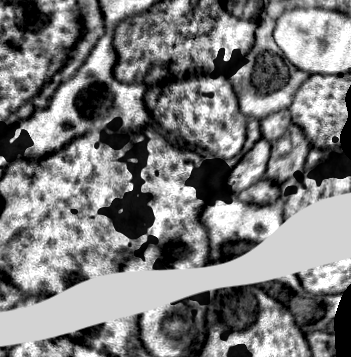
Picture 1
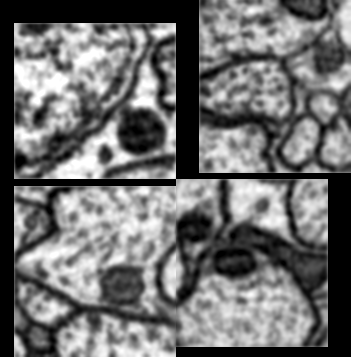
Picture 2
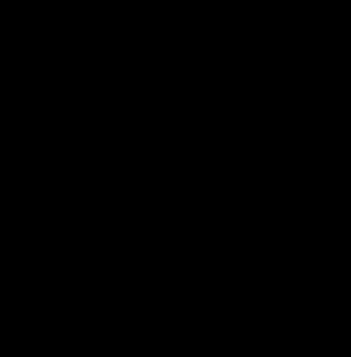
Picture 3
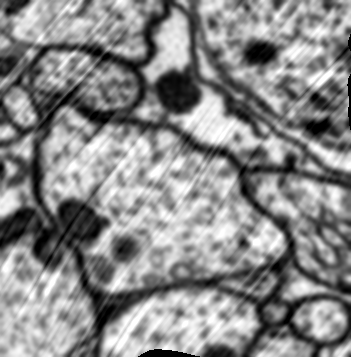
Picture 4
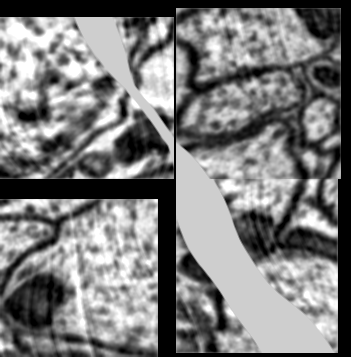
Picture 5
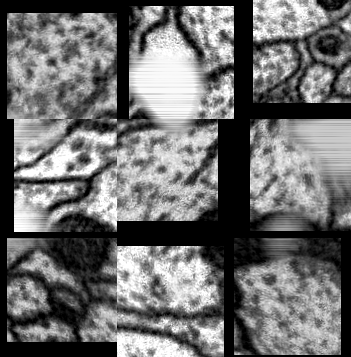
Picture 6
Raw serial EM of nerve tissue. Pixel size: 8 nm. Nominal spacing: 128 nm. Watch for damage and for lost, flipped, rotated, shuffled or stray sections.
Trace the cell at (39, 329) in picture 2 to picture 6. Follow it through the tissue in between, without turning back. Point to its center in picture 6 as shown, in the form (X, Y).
(67, 306)

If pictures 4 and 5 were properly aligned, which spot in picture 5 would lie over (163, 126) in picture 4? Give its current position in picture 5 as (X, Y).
(138, 171)

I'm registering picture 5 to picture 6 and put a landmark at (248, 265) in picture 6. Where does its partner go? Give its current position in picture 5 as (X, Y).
(273, 263)

